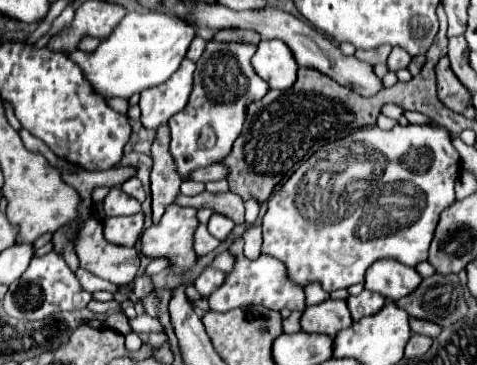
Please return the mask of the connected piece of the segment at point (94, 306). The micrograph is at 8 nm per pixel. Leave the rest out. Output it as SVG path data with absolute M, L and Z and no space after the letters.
M92 299L87 305L87 308L95 314L102 314L111 311L113 310L113 307L121 310L120 305L115 300L108 302L98 302Z

